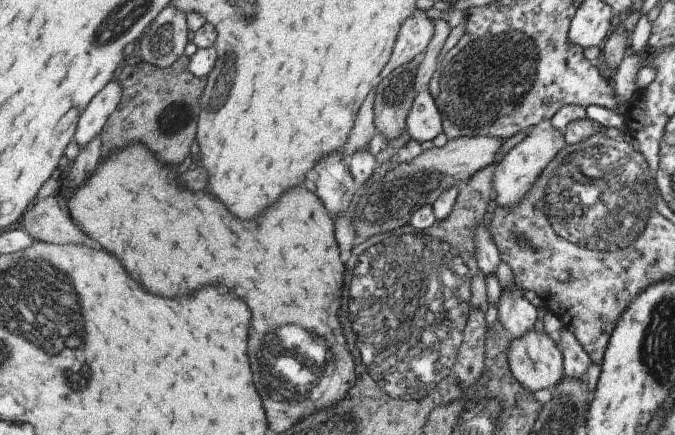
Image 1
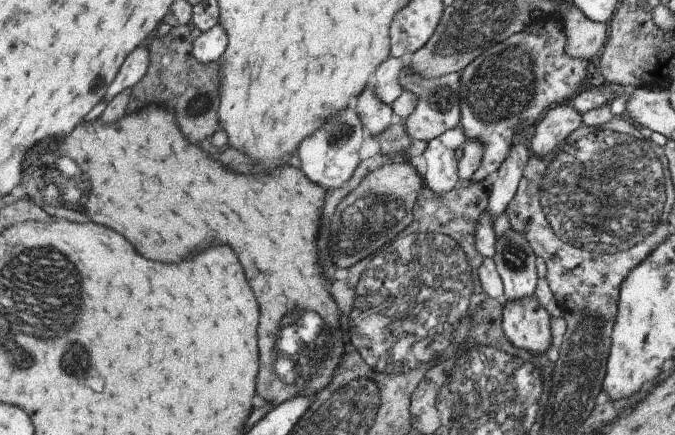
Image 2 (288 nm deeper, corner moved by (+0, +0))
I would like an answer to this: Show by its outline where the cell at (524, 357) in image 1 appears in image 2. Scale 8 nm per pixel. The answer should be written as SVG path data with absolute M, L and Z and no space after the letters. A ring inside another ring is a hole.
M525 296L517 302L505 302L505 318L503 328L509 336L511 344L529 350L535 356L545 356L551 348L551 334L549 332L549 312L537 304L535 296Z

